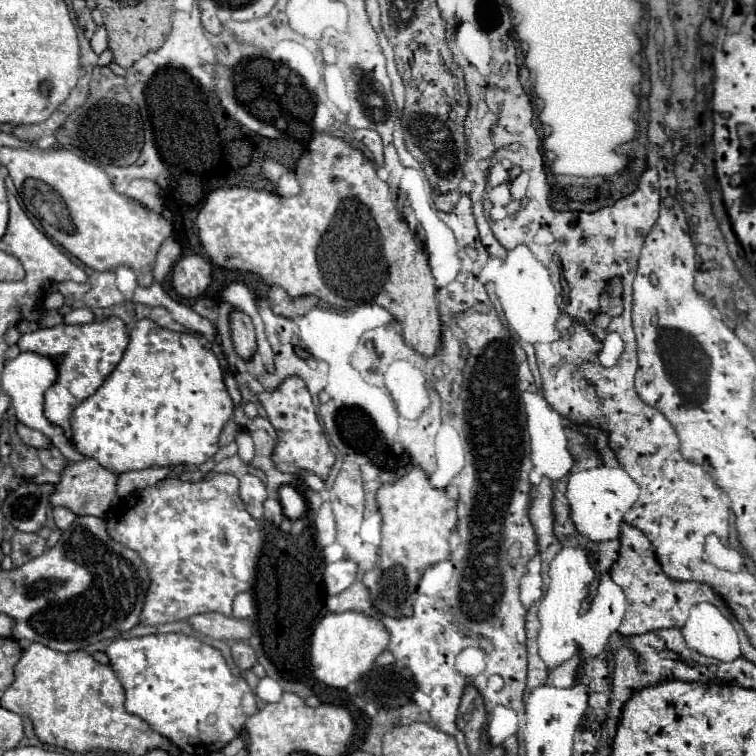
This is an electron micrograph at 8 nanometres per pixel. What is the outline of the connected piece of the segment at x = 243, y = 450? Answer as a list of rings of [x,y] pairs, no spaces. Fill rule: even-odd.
[[[240,430],[238,436],[236,436],[236,444],[238,444],[238,456],[244,460],[244,462],[250,462],[254,458],[254,442],[252,438],[248,436],[248,432]]]

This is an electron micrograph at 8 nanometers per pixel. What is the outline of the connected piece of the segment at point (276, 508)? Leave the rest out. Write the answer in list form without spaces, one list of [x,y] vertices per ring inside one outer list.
[[[266,500],[266,504],[264,504],[264,518],[266,518],[266,522],[270,522],[274,526],[280,526],[284,514],[282,514],[282,506],[280,506],[278,500]]]

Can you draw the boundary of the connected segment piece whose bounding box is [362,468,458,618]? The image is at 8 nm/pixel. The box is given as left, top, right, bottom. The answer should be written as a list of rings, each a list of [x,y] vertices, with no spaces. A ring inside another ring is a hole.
[[[414,468],[392,484],[384,484],[376,494],[376,504],[382,514],[382,544],[380,564],[364,572],[364,586],[370,592],[370,602],[384,616],[412,616],[412,602],[418,580],[424,570],[450,556],[448,538],[456,526],[456,500],[446,496],[446,490],[430,486],[422,468]]]

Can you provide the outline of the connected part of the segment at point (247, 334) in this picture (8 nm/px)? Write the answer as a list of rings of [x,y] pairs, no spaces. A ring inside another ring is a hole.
[[[234,310],[232,316],[232,340],[236,354],[242,360],[250,360],[256,354],[256,334],[254,334],[254,324],[250,316],[246,316],[242,310]]]

